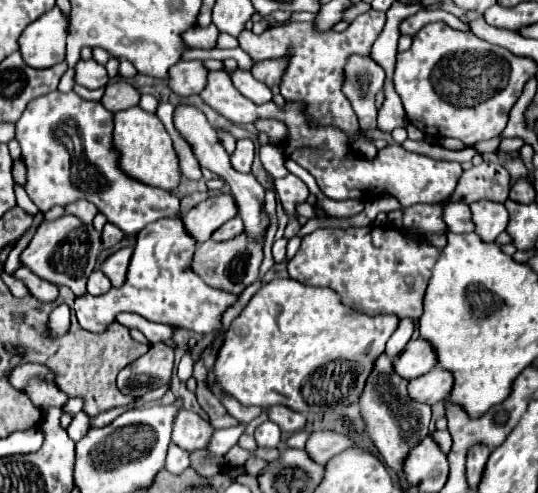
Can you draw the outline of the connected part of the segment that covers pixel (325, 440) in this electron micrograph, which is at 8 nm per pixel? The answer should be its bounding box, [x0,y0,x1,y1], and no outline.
[305,432,353,464]

